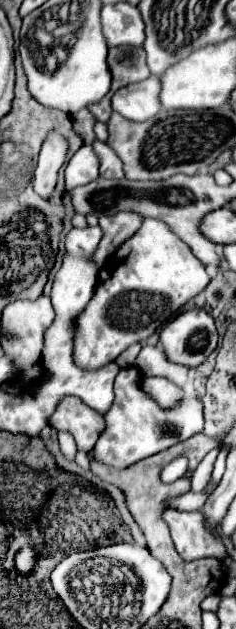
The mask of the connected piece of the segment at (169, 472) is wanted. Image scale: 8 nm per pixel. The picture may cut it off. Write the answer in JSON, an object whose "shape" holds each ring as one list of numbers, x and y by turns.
{"shape":[[177,457,177,459,173,459,173,461,161,471,161,481,165,481,165,483,177,481,185,471,187,471,187,459,185,459,185,457]]}

